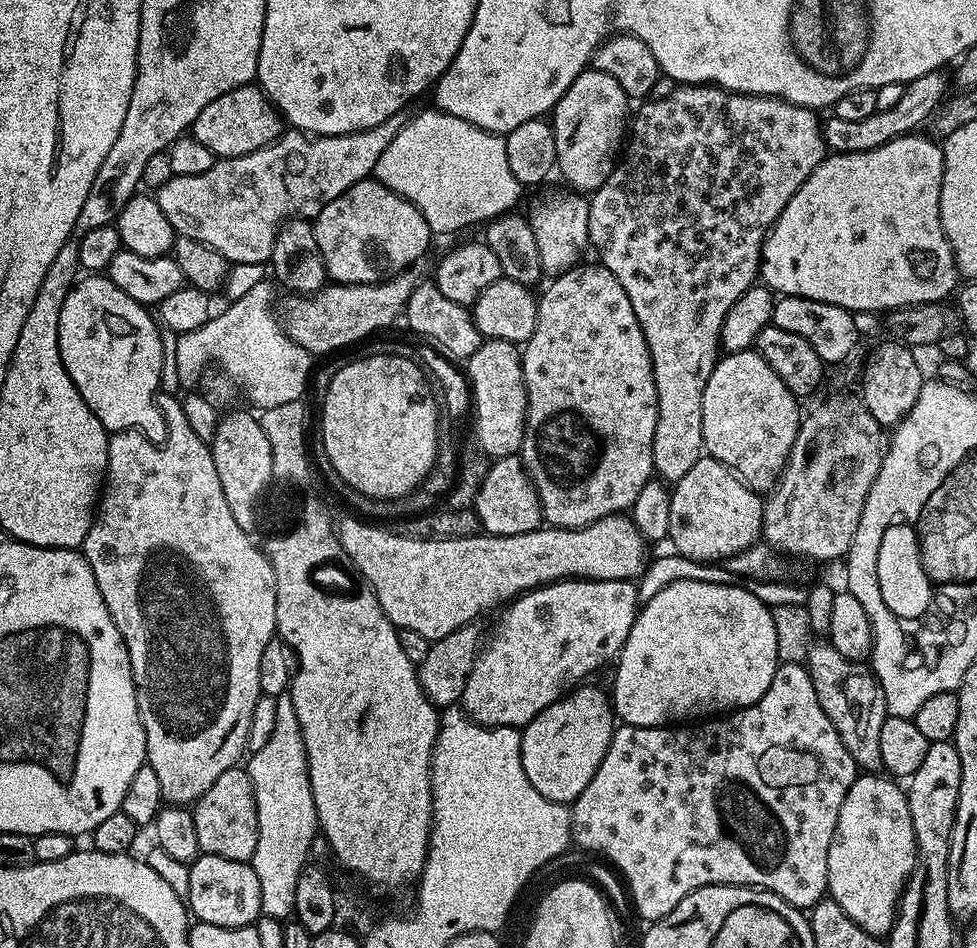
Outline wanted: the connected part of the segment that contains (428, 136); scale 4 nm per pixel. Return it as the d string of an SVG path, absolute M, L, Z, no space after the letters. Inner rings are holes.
M431 111L404 123L394 142L382 150L375 179L410 201L434 234L460 232L471 224L483 225L513 211L522 185L506 159L505 137L445 112Z

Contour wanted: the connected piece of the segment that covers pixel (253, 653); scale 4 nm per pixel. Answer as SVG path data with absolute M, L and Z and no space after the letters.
M159 391L156 404L168 427L168 436L162 444L151 444L141 432L114 432L108 437L108 475L104 482L102 495L98 501L92 525L82 545L82 555L88 561L90 570L94 570L94 578L98 582L98 590L102 590L102 598L110 610L110 618L118 626L122 638L130 654L132 677L136 687L138 714L146 734L146 763L158 774L158 783L162 786L162 794L168 804L181 806L195 805L214 782L218 782L218 774L237 767L241 763L240 755L248 747L251 714L262 695L258 682L258 666L262 666L262 650L277 635L276 630L276 579L263 547L252 541L253 537L234 522L234 513L226 503L226 494L222 494L222 478L218 478L218 470L214 466L211 447L194 430L190 430L190 422L186 422L184 405L173 393Z

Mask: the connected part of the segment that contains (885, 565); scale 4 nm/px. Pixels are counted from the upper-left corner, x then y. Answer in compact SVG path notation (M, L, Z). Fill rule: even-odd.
M884 532L878 544L876 552L876 566L874 566L874 580L878 584L878 594L882 606L888 606L892 610L892 616L914 616L918 614L924 606L930 608L930 622L932 624L956 624L958 608L948 606L944 592L950 582L934 582L930 576L930 570L926 570L926 582L922 584L924 578L918 578L918 552L912 550L912 536L892 536L890 532Z

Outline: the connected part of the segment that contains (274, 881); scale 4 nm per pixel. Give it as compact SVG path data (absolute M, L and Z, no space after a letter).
M283 691L275 699L276 721L270 739L260 750L251 753L251 760L246 764L255 792L259 824L259 840L250 863L262 890L261 913L266 918L286 920L293 915L298 874L308 862L314 836L318 834L319 820L309 782L308 756L300 723L294 713L292 693Z

